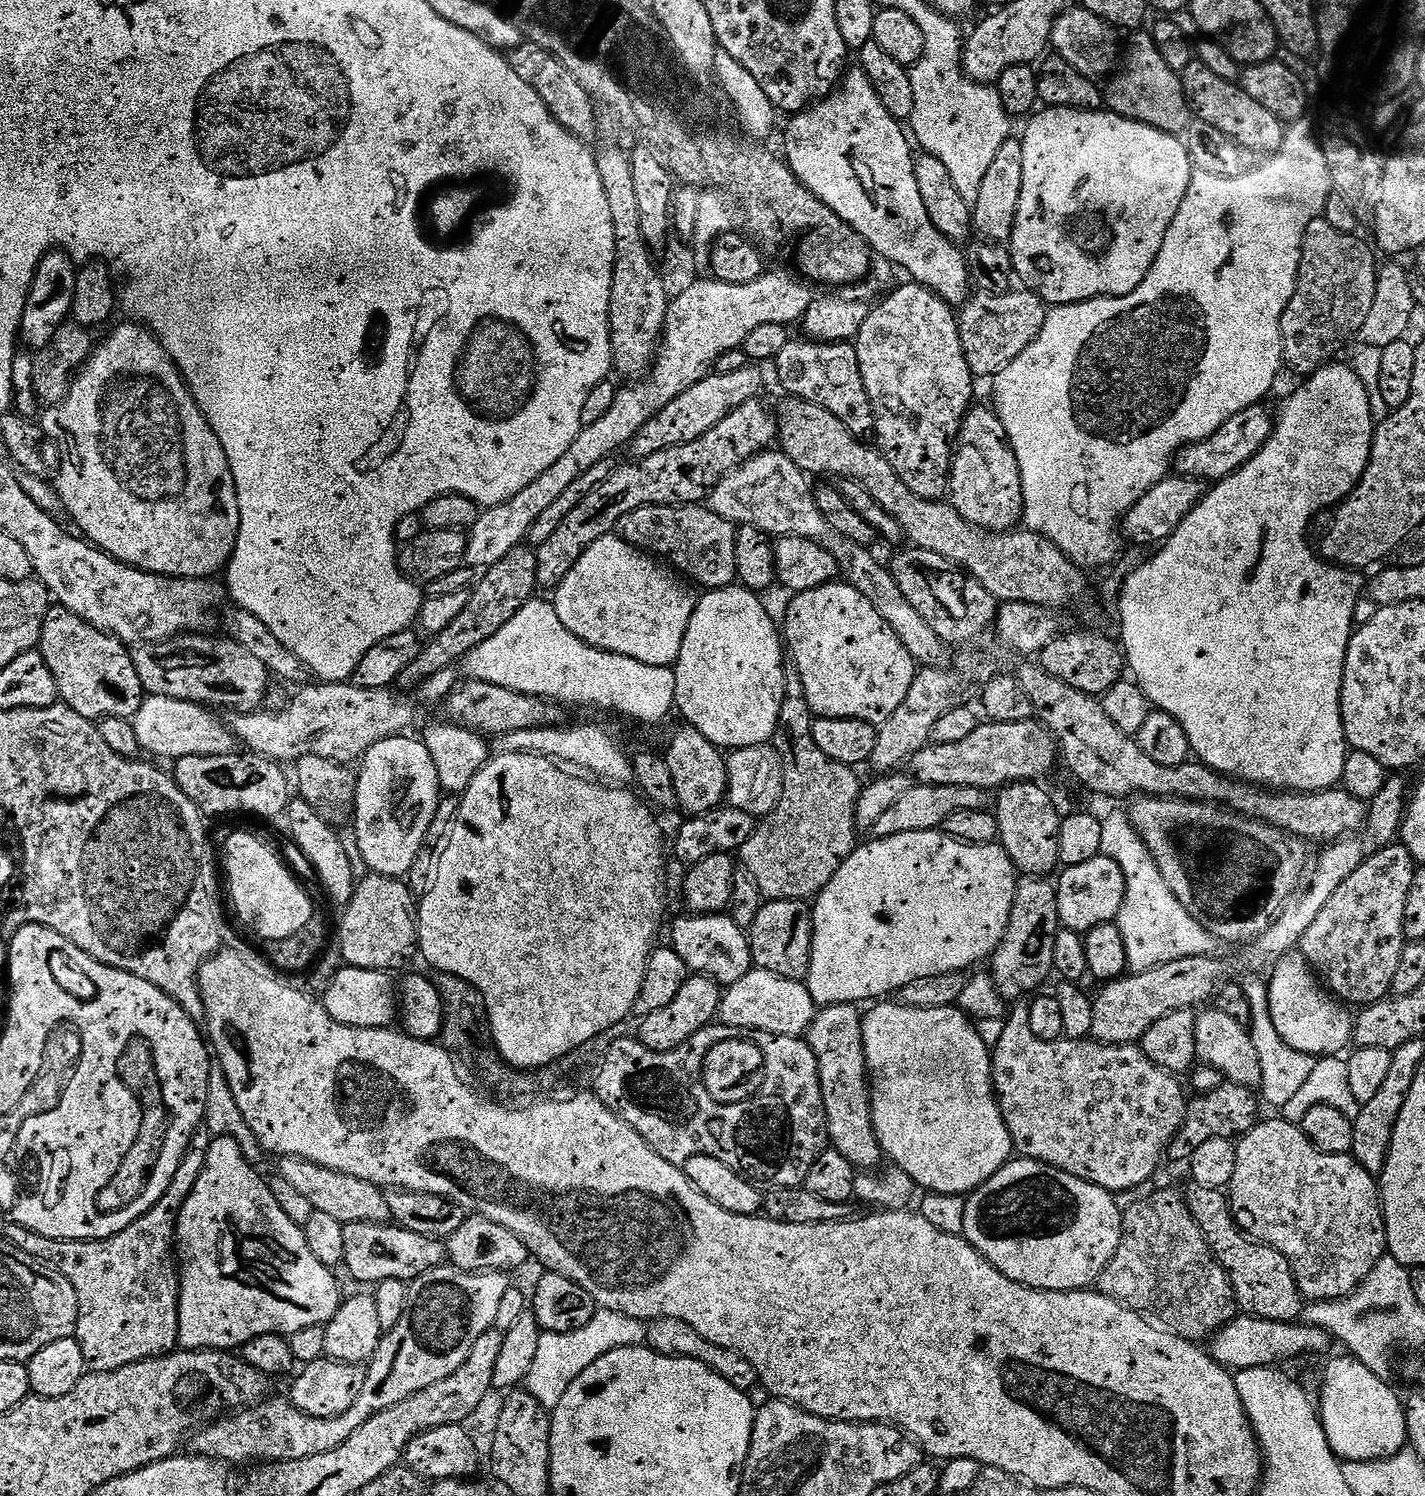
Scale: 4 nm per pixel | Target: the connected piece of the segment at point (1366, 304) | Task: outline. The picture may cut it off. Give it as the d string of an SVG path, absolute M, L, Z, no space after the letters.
M1328 218L1312 220L1310 226L1306 226L1296 289L1280 319L1280 345L1287 371L1297 372L1300 378L1311 376L1329 363L1335 352L1342 351L1348 339L1352 340L1362 330L1362 324L1374 305L1377 267L1378 260L1372 257L1371 250L1358 237L1339 232Z

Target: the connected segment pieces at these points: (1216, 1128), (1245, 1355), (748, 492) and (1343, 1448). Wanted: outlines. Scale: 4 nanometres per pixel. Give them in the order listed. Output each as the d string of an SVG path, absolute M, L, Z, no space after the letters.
M1222 1082L1213 1092L1196 1094L1187 1101L1184 1109L1184 1120L1176 1131L1172 1143L1169 1144L1166 1153L1167 1159L1187 1161L1210 1138L1226 1138L1232 1140L1245 1136L1253 1126L1261 1119L1261 1101L1257 1093L1250 1088L1244 1088L1240 1084Z
M1237 1315L1235 1320L1217 1328L1211 1337L1210 1355L1223 1368L1239 1370L1241 1368L1267 1368L1283 1365L1283 1360L1292 1360L1295 1356L1308 1356L1311 1352L1324 1352L1330 1345L1330 1337L1325 1328L1303 1322L1286 1320L1267 1320L1257 1316Z
M782 450L759 452L750 457L746 463L728 472L708 493L707 507L714 514L726 518L737 526L754 527L768 538L797 536L823 544L833 556L843 579L853 584L878 610L878 614L894 630L902 646L916 659L917 665L928 666L940 656L942 641L926 626L926 622L914 606L898 590L898 582L891 571L884 568L871 556L867 547L860 547L853 541L845 540L827 524L822 511L818 508L813 496L813 485L808 485L809 477Z
M1343 1355L1334 1357L1325 1366L1320 1400L1318 1396L1320 1421L1334 1454L1344 1462L1370 1462L1405 1451L1408 1435L1401 1393L1396 1393L1389 1381L1366 1370L1355 1356Z

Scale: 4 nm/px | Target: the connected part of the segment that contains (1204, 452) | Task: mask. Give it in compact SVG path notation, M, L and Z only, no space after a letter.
M1263 403L1251 404L1246 410L1234 414L1234 418L1230 418L1218 430L1214 430L1212 436L1179 448L1174 457L1175 475L1186 476L1189 480L1215 482L1237 472L1250 458L1254 458L1254 454L1260 452L1270 438L1274 416L1264 407Z

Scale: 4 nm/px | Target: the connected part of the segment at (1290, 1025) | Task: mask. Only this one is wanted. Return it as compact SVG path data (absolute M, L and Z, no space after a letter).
M1288 950L1284 957L1272 968L1272 977L1268 976L1269 1012L1270 1018L1274 1022L1274 1029L1281 1036L1282 1042L1286 1046L1293 1047L1294 1050L1301 1051L1302 1054L1315 1058L1334 1056L1343 1053L1343 1048L1350 1044L1352 1040L1353 1017L1349 1009L1341 1001L1337 1000L1323 983L1318 979L1312 967L1309 966L1307 958L1299 950Z

